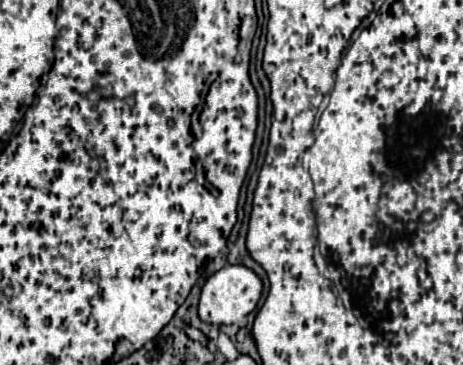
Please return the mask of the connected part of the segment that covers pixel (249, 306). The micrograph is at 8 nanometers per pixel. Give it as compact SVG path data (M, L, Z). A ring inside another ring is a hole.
M226 265L224 269L208 277L208 281L204 283L198 303L198 315L204 323L232 325L256 309L260 295L262 295L262 281L252 269L244 265Z

